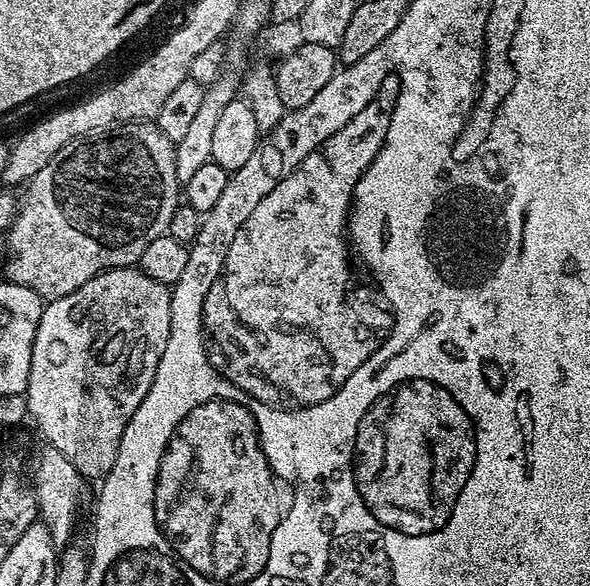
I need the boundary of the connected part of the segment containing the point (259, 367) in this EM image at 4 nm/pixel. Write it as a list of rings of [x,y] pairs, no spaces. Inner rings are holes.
[[[372,99],[357,117],[330,135],[289,177],[261,197],[257,209],[237,229],[237,237],[233,237],[223,262],[223,272],[203,302],[203,326],[210,342],[215,342],[227,358],[227,378],[271,407],[294,409],[329,401],[391,333],[393,316],[382,302],[370,303],[363,295],[347,295],[351,267],[347,264],[349,239],[345,232],[349,227],[351,201],[355,198],[357,181],[377,157],[389,133],[392,104],[381,100]],[[319,191],[323,191],[323,211],[318,211],[319,203],[315,200]]]

